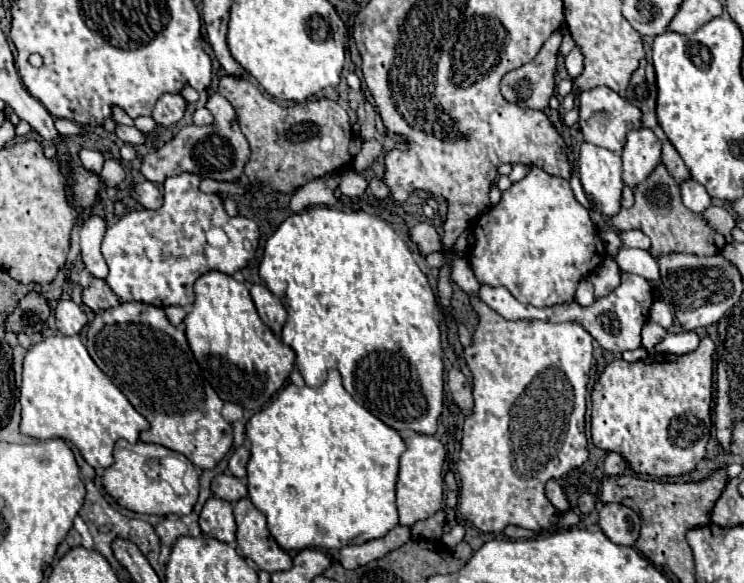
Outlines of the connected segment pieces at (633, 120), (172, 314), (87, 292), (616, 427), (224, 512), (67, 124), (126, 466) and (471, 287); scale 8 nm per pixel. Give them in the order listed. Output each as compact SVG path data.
M608 87L580 91L578 93L578 109L580 109L578 125L580 125L580 131L584 135L584 141L594 143L594 145L604 147L604 149L610 149L614 153L622 153L628 131L642 127L640 109L636 109L632 103L628 103L626 99L622 99L616 91L612 91Z
M170 305L170 307L166 307L164 311L166 311L166 317L170 319L172 325L180 325L180 323L184 321L184 317L186 317L186 309L184 309L184 307Z
M92 277L92 283L82 291L82 303L86 309L102 313L120 305L122 301L120 297L116 297L116 293L112 293L112 289L108 289L108 285L104 285L104 279Z
M704 337L700 347L686 355L654 353L636 363L612 361L592 389L592 441L604 451L620 453L636 475L676 477L696 469L706 457L706 443L712 429L712 369L714 343Z
M212 497L206 501L202 513L200 513L200 527L206 535L234 545L236 541L236 521L232 513L232 505L224 499Z
M56 119L54 121L56 129L62 133L62 135L74 135L74 133L82 133L80 125L76 125L74 121L68 121L68 119Z
M122 439L116 443L114 465L104 471L102 485L118 501L120 507L126 507L134 513L146 513L146 515L188 515L198 499L198 473L194 465L176 451L170 451L162 445L148 445L142 441L132 445Z
M452 253L452 257L456 257L456 261L452 261L452 281L470 297L480 297L480 283L476 281L472 269L468 267L466 257Z

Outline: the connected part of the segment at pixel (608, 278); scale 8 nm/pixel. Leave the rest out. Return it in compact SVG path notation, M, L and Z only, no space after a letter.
M604 259L598 269L592 271L590 279L594 283L594 297L600 299L620 283L620 269L612 259Z

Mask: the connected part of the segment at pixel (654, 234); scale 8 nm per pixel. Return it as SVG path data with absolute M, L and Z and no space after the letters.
M660 163L644 183L634 187L634 197L636 203L630 209L622 209L610 219L610 225L616 231L622 229L640 229L644 231L652 245L652 257L662 257L668 253L688 253L696 257L706 257L706 255L716 255L722 251L726 245L724 237L708 227L708 223L702 219L702 215L692 213L690 209L684 209L682 199L680 199L680 187L678 181L666 171L666 167Z

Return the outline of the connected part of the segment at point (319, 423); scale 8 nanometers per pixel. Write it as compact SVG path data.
M336 369L328 371L328 379L322 387L296 387L294 383L286 385L278 397L270 403L270 407L262 409L260 413L254 413L252 419L246 423L246 437L250 443L250 461L248 461L248 495L252 503L266 515L270 535L276 539L276 543L284 551L300 551L310 547L322 547L322 549L342 549L346 545L362 545L372 539L384 537L390 529L398 525L398 507L396 507L396 479L400 469L400 457L406 449L404 439L400 433L388 425L384 425L378 417L374 417L370 411L366 411L362 405L358 405L352 395L342 387L342 377Z

